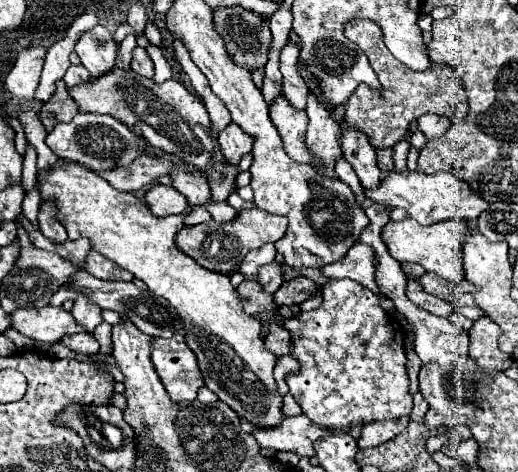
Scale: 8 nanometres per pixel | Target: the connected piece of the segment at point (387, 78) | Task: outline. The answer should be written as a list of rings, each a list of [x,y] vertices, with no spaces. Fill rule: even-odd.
[[[350,20],[344,26],[344,36],[356,42],[364,50],[372,70],[380,80],[378,90],[360,84],[360,88],[356,88],[356,92],[346,102],[346,124],[350,128],[364,132],[374,148],[392,148],[398,140],[406,136],[410,124],[418,120],[422,114],[438,114],[449,119],[454,114],[466,116],[464,90],[456,82],[456,74],[448,64],[432,62],[432,68],[428,70],[420,70],[420,72],[410,70],[388,52],[382,40],[382,30],[372,20]]]

